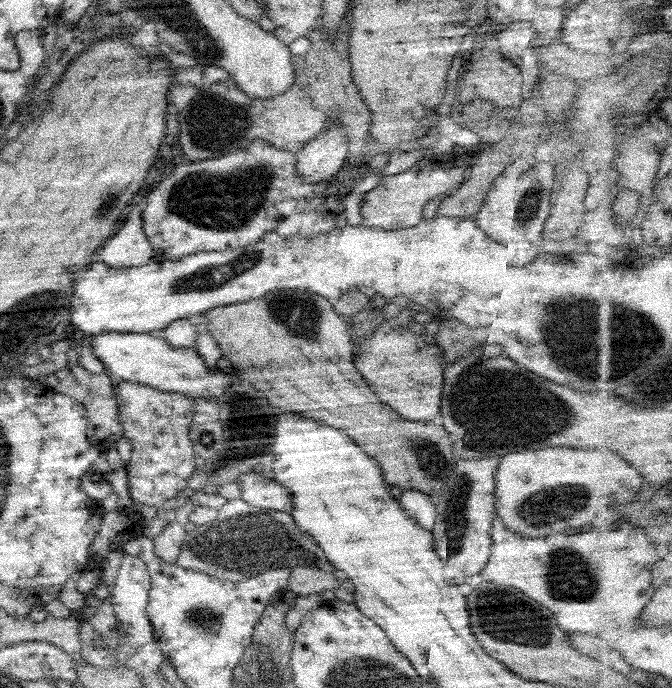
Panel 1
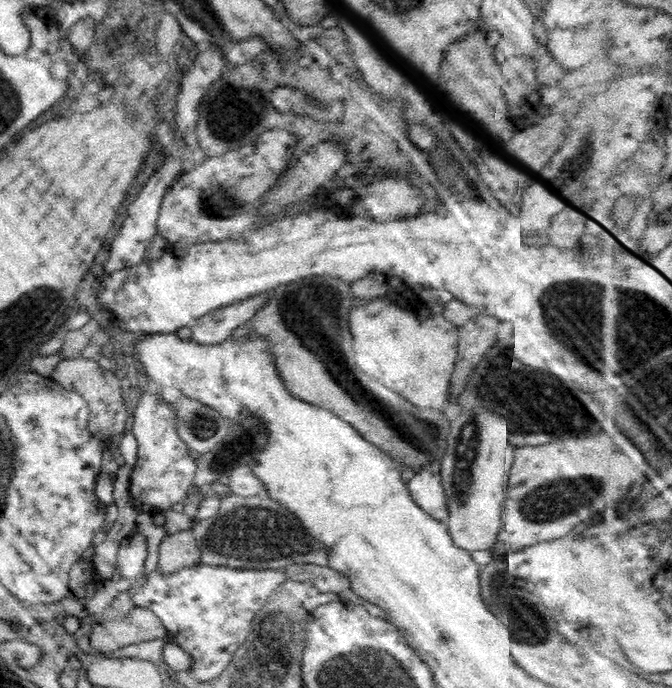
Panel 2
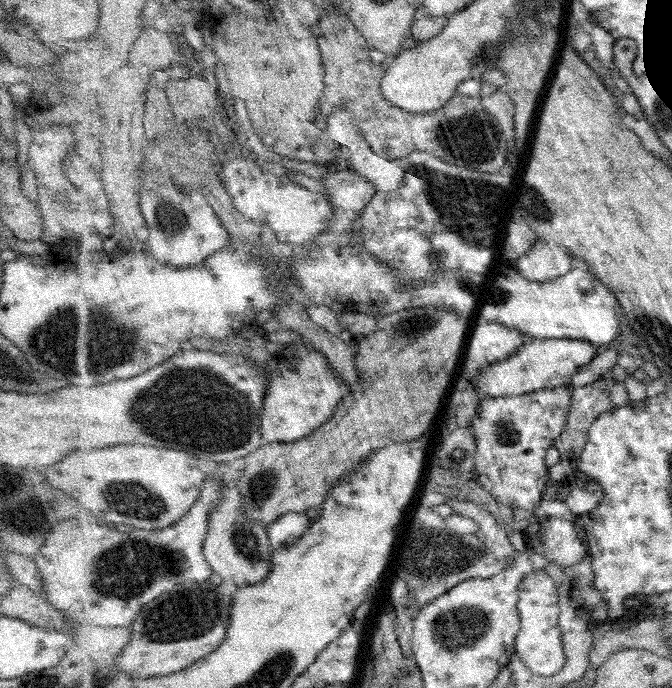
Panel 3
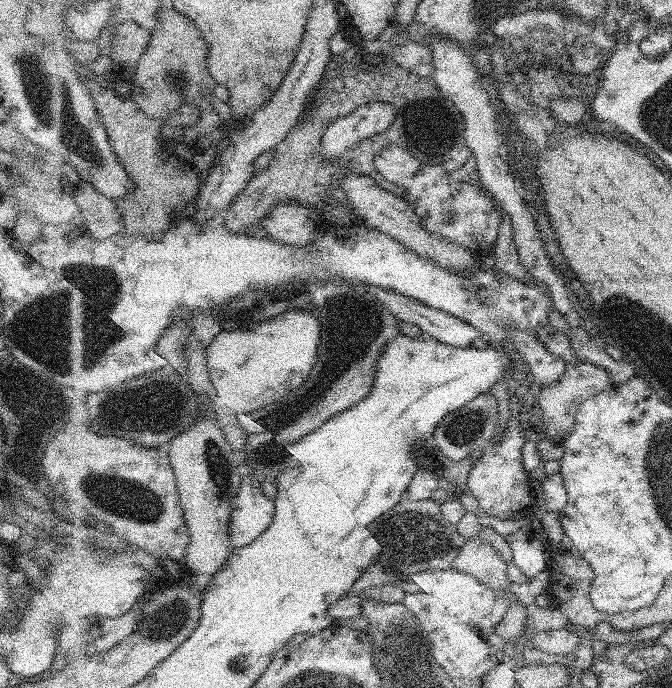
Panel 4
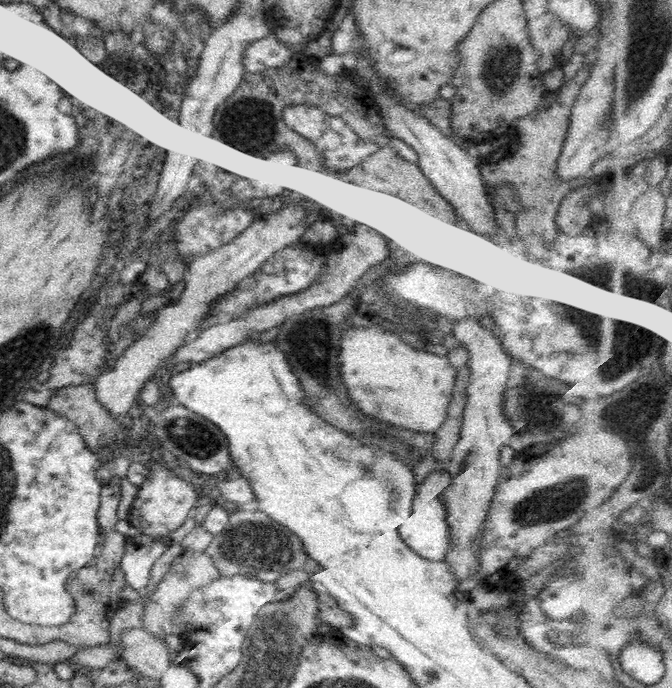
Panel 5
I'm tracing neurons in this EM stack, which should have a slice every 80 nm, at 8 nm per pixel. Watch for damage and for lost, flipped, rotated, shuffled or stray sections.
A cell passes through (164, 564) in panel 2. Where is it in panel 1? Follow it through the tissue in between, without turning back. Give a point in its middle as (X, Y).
(165, 547)

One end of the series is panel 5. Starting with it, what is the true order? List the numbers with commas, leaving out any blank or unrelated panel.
5, 4, 2, 1, 3

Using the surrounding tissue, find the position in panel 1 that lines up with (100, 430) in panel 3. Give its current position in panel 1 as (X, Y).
(585, 435)

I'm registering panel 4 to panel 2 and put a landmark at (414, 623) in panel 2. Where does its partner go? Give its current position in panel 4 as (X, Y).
(270, 647)

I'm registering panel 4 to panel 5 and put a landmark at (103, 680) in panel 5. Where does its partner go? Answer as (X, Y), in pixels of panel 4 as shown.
(560, 667)

